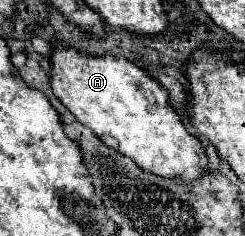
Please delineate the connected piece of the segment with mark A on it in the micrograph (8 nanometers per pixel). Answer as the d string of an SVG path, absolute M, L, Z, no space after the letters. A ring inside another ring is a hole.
M54 48L52 54L52 92L58 96L60 102L76 116L76 120L90 128L106 146L118 150L120 154L126 154L132 158L142 170L154 172L160 178L178 178L182 182L192 182L206 172L208 158L204 154L204 148L196 136L192 136L180 114L174 110L174 106L168 100L168 92L154 80L148 72L140 70L138 66L130 64L126 58L116 56L86 56L80 54L74 48Z

